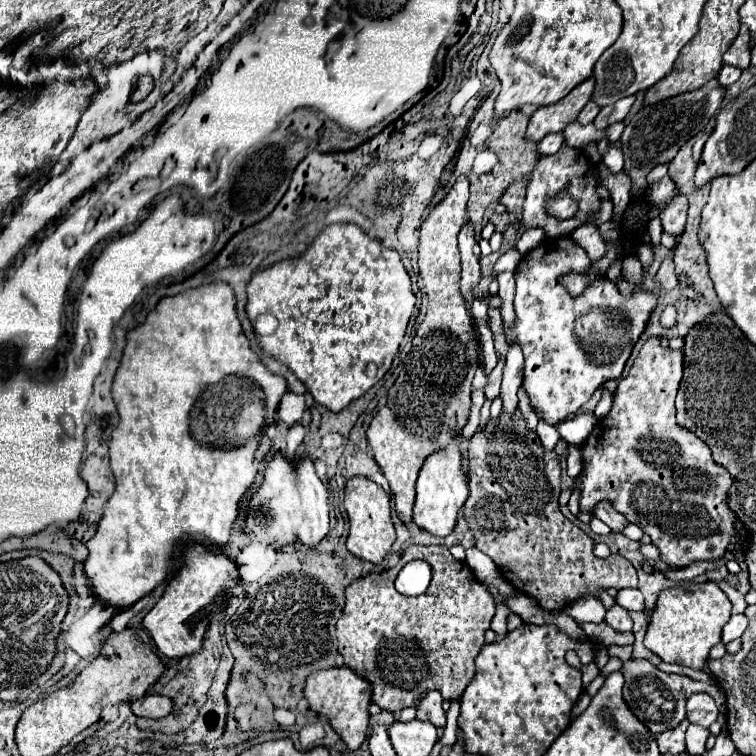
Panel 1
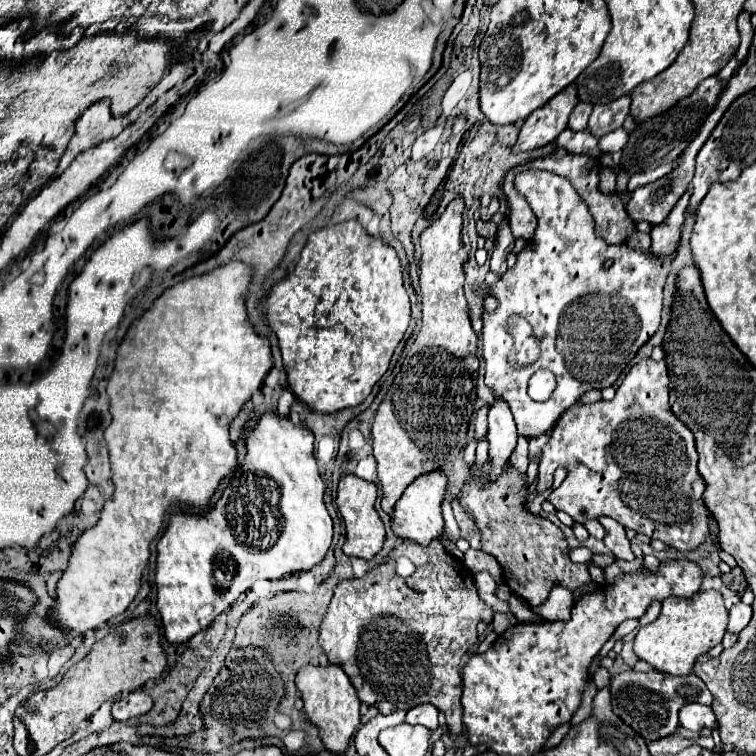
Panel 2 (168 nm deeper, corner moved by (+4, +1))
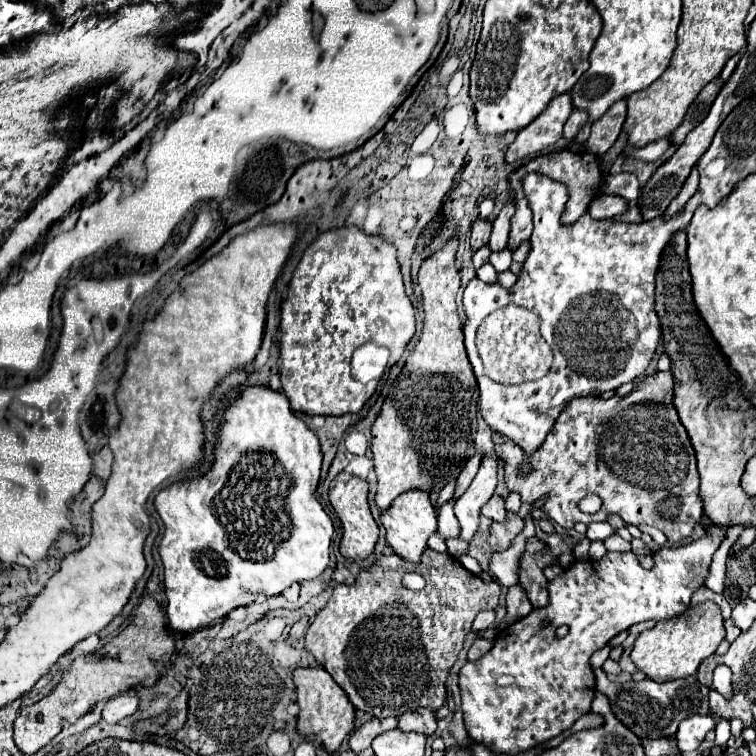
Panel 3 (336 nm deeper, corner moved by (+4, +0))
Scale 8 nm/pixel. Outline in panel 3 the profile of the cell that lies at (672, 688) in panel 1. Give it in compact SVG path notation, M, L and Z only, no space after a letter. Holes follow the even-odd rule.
M594 669L596 691L604 693L610 699L614 715L640 739L666 739L674 737L678 723L690 715L708 715L708 687L700 685L696 677L674 679L666 683L656 683L652 679L630 681L624 685L608 681L602 669Z

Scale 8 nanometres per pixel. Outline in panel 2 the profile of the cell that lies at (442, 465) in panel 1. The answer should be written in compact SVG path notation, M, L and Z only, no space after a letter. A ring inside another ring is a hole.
M432 470L428 474L418 476L404 490L400 502L394 506L394 514L392 514L392 530L394 530L394 534L404 538L404 540L414 540L414 542L418 542L422 546L426 546L434 538L440 538L442 528L444 528L444 518L442 518L442 508L440 506L444 502L446 486L448 486L448 478L444 476L442 470Z

